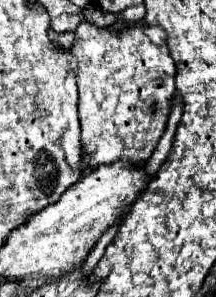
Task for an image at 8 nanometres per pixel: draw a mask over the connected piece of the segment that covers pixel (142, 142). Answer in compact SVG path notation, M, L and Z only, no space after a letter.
M83 20L71 48L77 58L83 170L117 160L147 162L167 126L175 94L175 62L159 26L129 26L119 32Z

